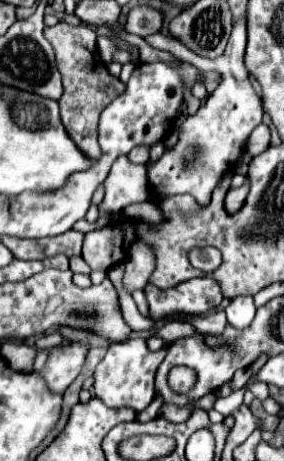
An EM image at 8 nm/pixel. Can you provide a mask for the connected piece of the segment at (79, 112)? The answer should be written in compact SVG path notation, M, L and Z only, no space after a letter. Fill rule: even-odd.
M60 21L54 27L46 27L44 37L54 47L56 63L64 81L64 95L58 101L62 123L82 153L86 153L90 159L100 159L102 153L98 145L100 113L126 89L126 85L118 77L112 77L104 61L100 61L96 33L88 25L70 25L66 21Z

